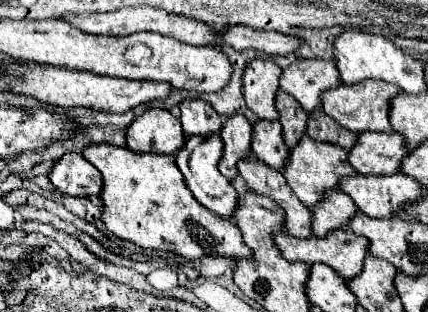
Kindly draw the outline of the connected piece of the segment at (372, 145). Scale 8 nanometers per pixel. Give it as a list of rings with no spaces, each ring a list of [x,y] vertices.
[[[361,133],[357,145],[349,151],[349,163],[361,175],[397,175],[399,163],[403,163],[403,155],[409,155],[407,145],[403,143],[403,135],[399,133]]]

